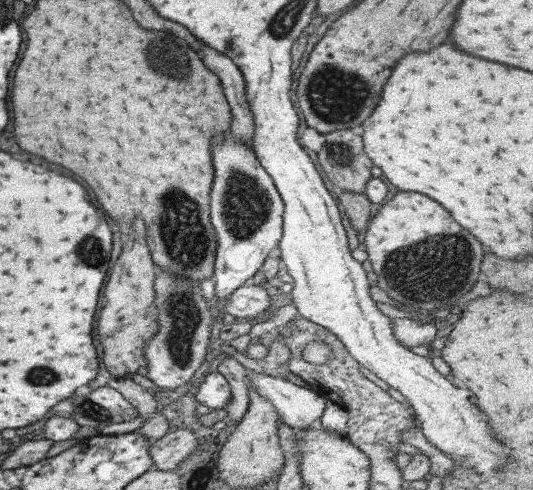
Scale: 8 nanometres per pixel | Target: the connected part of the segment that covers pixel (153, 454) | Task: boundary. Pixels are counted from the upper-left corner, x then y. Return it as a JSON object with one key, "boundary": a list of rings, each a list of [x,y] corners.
{"boundary":[[[169,429],[167,433],[148,446],[152,468],[172,471],[180,461],[196,451],[196,437],[188,429]]]}

